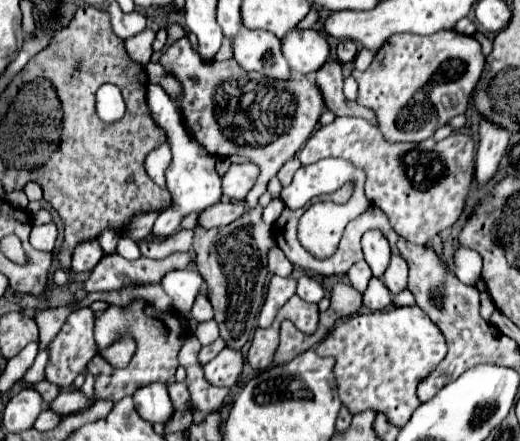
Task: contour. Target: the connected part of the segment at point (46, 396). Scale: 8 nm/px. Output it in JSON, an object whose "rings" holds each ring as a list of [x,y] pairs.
{"rings":[[[17,381],[17,385],[19,387],[29,387],[29,389],[35,389],[47,405],[53,401],[53,397],[57,397],[57,393],[59,393],[59,389],[61,387],[57,387],[57,385],[53,385],[53,383],[49,383],[49,381],[39,381],[39,383],[27,383],[27,381]]]}

